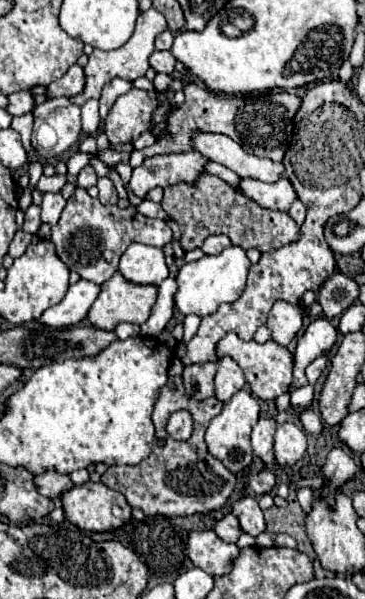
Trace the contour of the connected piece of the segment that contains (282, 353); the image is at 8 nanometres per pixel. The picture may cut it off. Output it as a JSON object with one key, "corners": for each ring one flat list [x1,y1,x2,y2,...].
{"corners":[[227,333,225,339,221,339,221,343,217,345,217,355,219,357,229,355,243,369,245,379,247,379,247,383,251,387,251,393,255,397,259,397,259,399,273,401,279,395,289,393,289,389,291,389,293,365,295,365,293,353,287,347,275,343,273,339,269,339,267,343,257,343,257,341,243,341,235,333]]}

